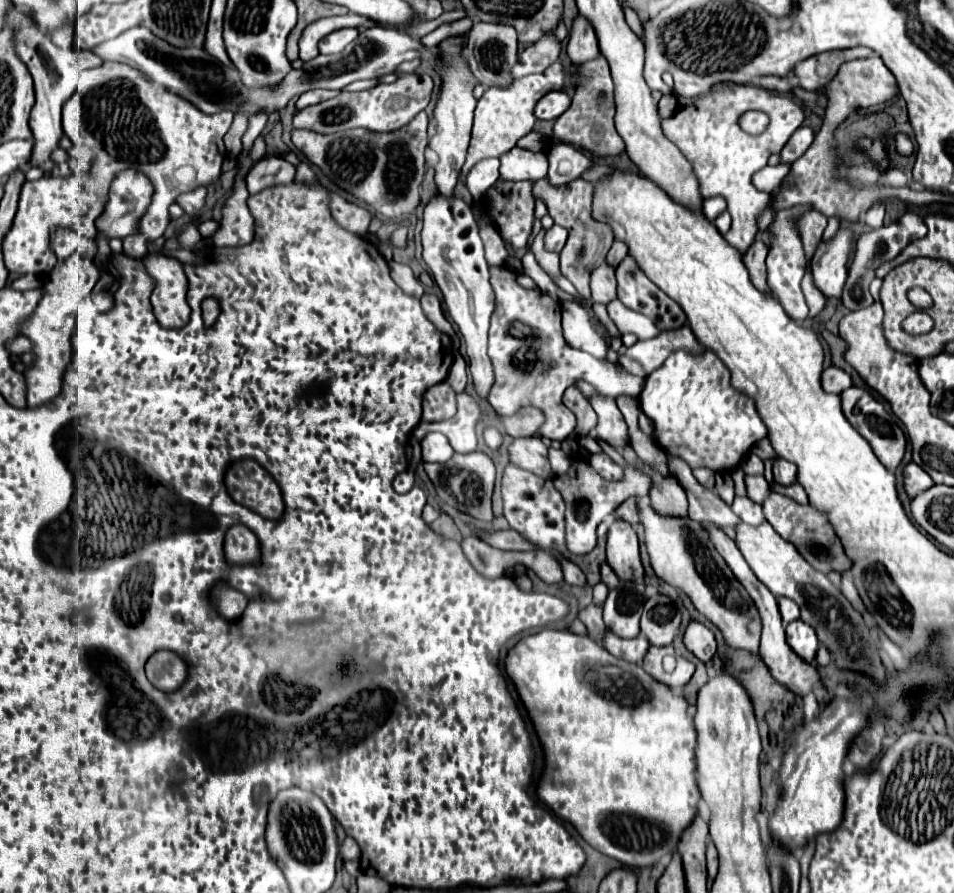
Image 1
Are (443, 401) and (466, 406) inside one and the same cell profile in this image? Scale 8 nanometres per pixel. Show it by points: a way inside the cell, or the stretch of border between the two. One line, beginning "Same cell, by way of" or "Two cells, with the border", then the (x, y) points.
Two cells, with the border (420, 422), (434, 423), (439, 421), (446, 421), (447, 419), (454, 417), (454, 414), (456, 413), (456, 394)

